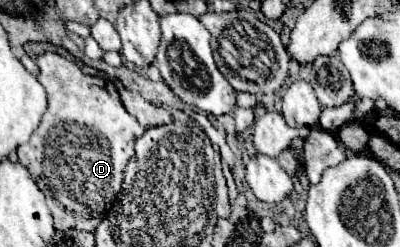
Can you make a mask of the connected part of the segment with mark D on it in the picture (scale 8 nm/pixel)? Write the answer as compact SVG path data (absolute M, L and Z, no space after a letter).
M42 53L36 57L36 63L40 67L38 81L48 93L48 109L28 145L18 147L18 159L46 195L46 203L58 231L94 231L120 191L124 167L134 155L134 141L144 133L144 129L132 115L128 115L112 81L84 75L74 61L68 61L58 53Z

